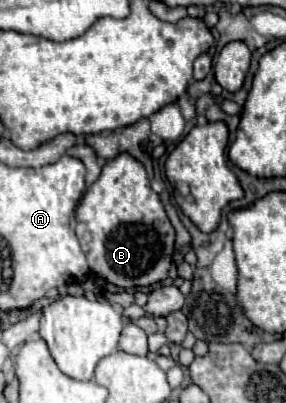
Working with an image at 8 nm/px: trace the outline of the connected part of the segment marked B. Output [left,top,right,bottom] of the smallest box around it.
[77,153,175,289]

